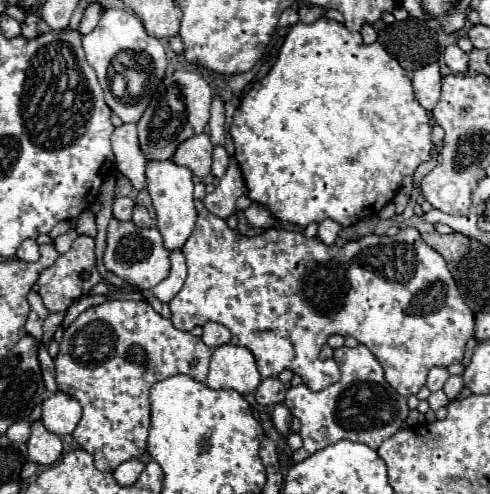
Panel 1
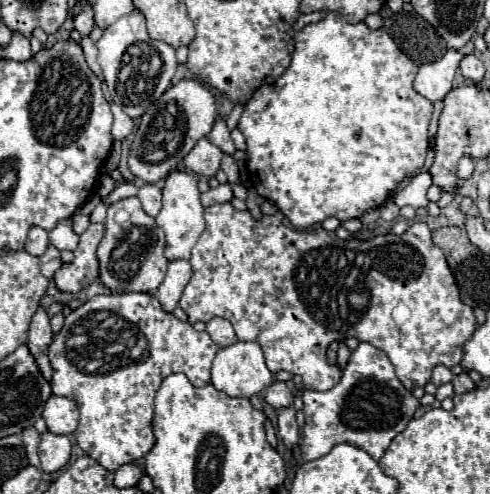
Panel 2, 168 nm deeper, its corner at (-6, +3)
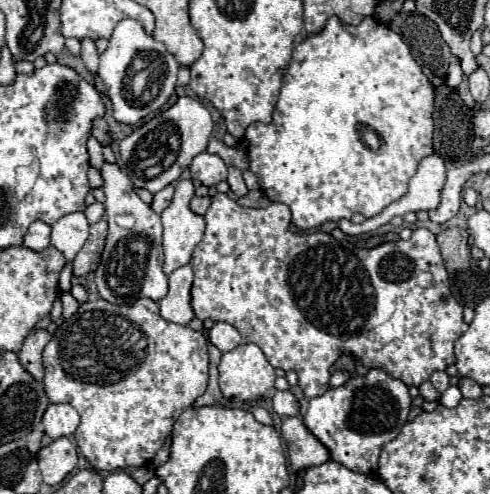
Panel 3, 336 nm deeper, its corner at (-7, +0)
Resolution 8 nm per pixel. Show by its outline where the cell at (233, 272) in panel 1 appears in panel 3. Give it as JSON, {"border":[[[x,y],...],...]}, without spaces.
{"border":[[[215,194],[213,202],[209,206],[209,210],[205,212],[205,222],[207,222],[207,230],[203,240],[197,244],[193,258],[191,258],[191,268],[195,274],[193,280],[193,288],[191,288],[191,308],[195,312],[197,318],[201,320],[213,320],[213,322],[229,322],[231,326],[237,328],[237,332],[241,334],[243,342],[253,342],[257,344],[265,358],[269,360],[269,364],[273,368],[283,368],[283,370],[295,370],[299,376],[299,386],[305,392],[307,398],[315,398],[321,396],[323,392],[329,390],[329,368],[333,366],[333,362],[339,358],[341,352],[347,354],[355,354],[357,358],[363,360],[363,364],[367,368],[379,366],[383,370],[387,370],[391,376],[403,380],[407,386],[421,386],[425,380],[429,380],[433,370],[445,370],[447,366],[455,364],[455,352],[453,352],[453,344],[455,340],[467,330],[467,324],[463,320],[463,306],[453,298],[451,288],[449,288],[449,276],[439,252],[439,246],[435,242],[435,236],[427,230],[427,228],[417,228],[413,230],[411,238],[405,240],[397,240],[397,242],[385,242],[379,244],[371,250],[367,248],[357,248],[353,246],[349,240],[341,240],[337,242],[331,234],[327,232],[311,232],[311,234],[295,234],[289,230],[289,222],[291,222],[291,212],[285,204],[273,202],[267,208],[243,208],[239,206],[235,200],[231,200],[227,194]]]}

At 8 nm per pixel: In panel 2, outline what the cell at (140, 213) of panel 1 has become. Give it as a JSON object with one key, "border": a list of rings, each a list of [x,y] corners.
{"border":[[[142,185],[140,191],[138,191],[138,199],[142,203],[142,209],[148,215],[156,217],[160,207],[162,207],[162,189],[156,187],[156,185]]]}

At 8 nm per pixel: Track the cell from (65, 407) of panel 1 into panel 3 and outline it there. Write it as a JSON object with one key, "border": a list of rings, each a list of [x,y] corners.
{"border":[[[49,404],[43,414],[43,428],[53,440],[67,436],[71,438],[79,426],[79,414],[71,404]]]}

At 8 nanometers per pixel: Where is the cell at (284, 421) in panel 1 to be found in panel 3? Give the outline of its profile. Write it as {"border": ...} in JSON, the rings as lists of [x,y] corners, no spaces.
{"border":[[[297,416],[283,418],[281,434],[287,442],[287,452],[289,452],[293,470],[319,466],[329,460],[327,448],[323,448],[323,444],[319,444],[319,440],[315,440],[315,436],[311,436],[311,432],[307,432],[301,418],[297,418]]]}

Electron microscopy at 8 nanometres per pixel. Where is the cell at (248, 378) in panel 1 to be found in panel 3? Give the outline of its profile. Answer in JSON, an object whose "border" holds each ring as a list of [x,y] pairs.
{"border":[[[241,344],[225,352],[219,362],[219,388],[229,402],[257,400],[273,390],[275,368],[267,362],[261,348]]]}

